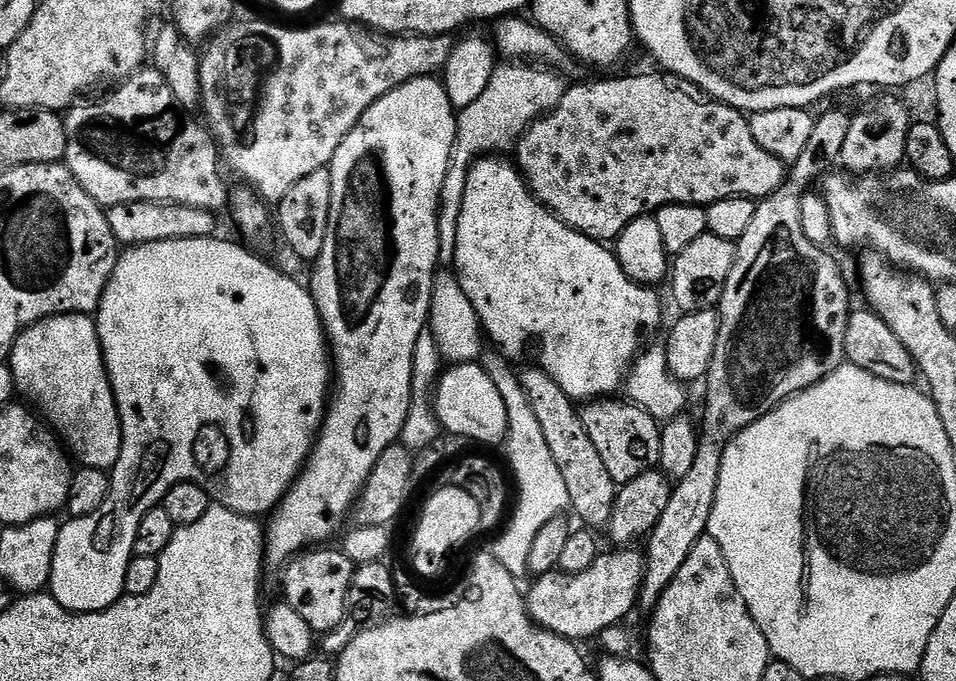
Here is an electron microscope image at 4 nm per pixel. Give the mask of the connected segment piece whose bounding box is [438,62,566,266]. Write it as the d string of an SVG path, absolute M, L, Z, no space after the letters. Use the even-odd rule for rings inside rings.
M504 62L496 67L494 74L490 78L490 83L486 86L486 90L482 90L482 94L474 102L470 102L470 106L459 109L456 117L456 141L452 147L452 161L448 163L448 169L446 170L446 178L442 182L442 190L440 191L440 213L438 214L438 246L440 247L440 264L444 266L452 266L456 263L456 243L458 242L458 214L462 214L462 194L466 194L466 178L468 177L468 170L481 158L491 157L493 154L500 154L504 147L508 144L508 132L513 132L516 138L523 136L524 131L528 129L536 120L539 120L542 116L547 116L553 108L558 106L558 102L564 97L564 90L566 87L566 81L560 76L555 76L555 71L549 70L544 66L529 66L524 62Z

